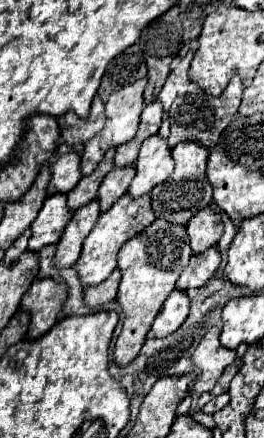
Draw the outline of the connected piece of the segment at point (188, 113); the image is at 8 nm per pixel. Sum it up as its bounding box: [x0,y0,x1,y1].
[168,76,242,148]

